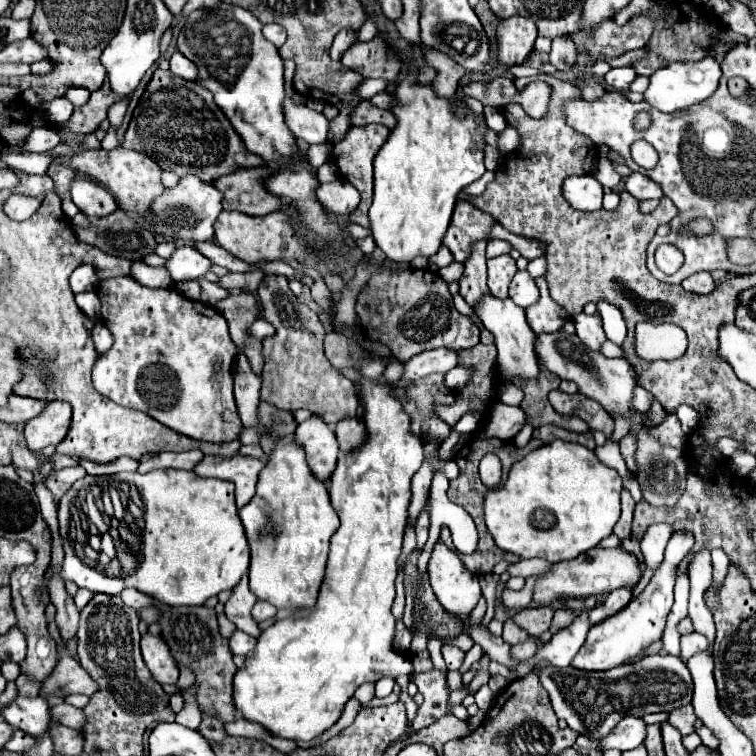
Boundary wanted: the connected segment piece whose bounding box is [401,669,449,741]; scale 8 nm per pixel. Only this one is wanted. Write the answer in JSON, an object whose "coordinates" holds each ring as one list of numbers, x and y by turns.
{"coordinates":[[431,669,429,673,419,673,419,677,415,675,413,683,419,687,419,693,425,697,425,701,417,709,415,719,409,723,409,729,401,737,401,741,405,737,413,735,415,731,421,731,423,727,429,727,431,723,441,719,445,715,445,709,447,709,449,689,447,689,447,681,445,681,445,673]]}

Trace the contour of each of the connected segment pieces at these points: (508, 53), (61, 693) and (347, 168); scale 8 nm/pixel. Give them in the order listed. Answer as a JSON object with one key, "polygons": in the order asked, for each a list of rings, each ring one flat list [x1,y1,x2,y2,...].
{"polygons":[[[513,15,509,19,501,19,497,27,499,41,499,61,503,65,519,65,533,51,533,43,537,39,537,27,531,19]],[[63,655,53,669,53,673,43,681,41,695,43,697,67,697,71,693,93,695,99,691,97,681,79,665,79,661]],[[363,125,363,127,351,127,347,135,333,145,333,161,339,167,339,173,343,179,347,179,359,193,361,193,361,203,359,207,349,215,351,223,369,227,369,217,367,211,371,207,371,197,373,197,373,157,381,149,381,145,387,141,389,129,385,125]]]}

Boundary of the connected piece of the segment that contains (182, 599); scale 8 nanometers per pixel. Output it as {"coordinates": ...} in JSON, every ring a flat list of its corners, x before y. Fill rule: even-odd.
{"coordinates":[[155,469,145,475,141,473,129,473,129,481,135,483,139,489,145,509,143,509,143,561,139,563,139,569,135,569,133,575,122,577,109,577,103,572,86,565,71,547,71,539,67,537,68,528,72,518,71,502,77,496,76,483,59,503,59,533,63,537,63,549,65,559,59,571,59,577,67,583,73,581,77,587,85,587,93,593,105,593,117,595,125,588,137,589,159,603,165,605,203,605,209,597,219,595,225,589,233,589,241,575,249,567,249,545,245,539,245,531,239,519,239,511,235,507,235,495,233,495,233,483,223,479,203,479,195,475,193,471,179,471,179,469]]}

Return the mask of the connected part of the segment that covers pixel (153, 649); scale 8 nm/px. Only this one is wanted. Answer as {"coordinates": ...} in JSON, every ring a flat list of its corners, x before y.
{"coordinates":[[149,633,143,635,141,637,141,655,143,655,143,661,149,667,153,679,159,685,177,683,179,669,175,667,175,661,169,653,169,647,163,643,161,637,153,637]]}

